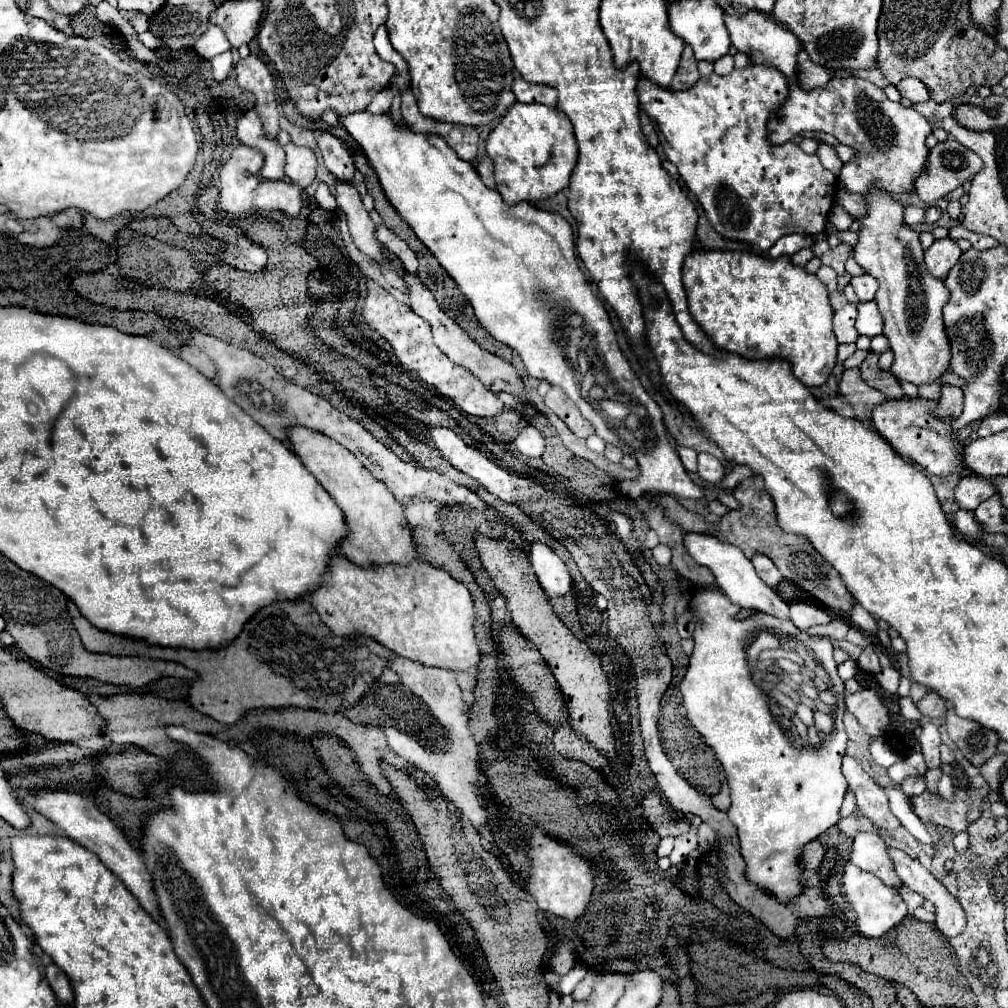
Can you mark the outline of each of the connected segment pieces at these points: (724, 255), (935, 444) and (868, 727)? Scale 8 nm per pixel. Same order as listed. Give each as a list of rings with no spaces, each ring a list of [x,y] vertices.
[[[693,250],[683,264],[683,286],[689,298],[693,320],[705,330],[709,340],[725,350],[747,358],[779,356],[791,362],[793,374],[805,386],[821,386],[837,362],[837,340],[833,334],[827,286],[803,266],[791,262],[791,256],[767,258],[749,252],[731,250]]]
[[[909,396],[887,398],[881,406],[875,406],[871,414],[871,422],[879,430],[879,434],[895,448],[895,452],[901,454],[901,458],[919,464],[929,474],[935,474],[935,476],[957,474],[961,478],[975,476],[975,474],[969,474],[963,462],[963,448],[969,442],[969,438],[957,440],[955,438],[957,432],[953,430],[953,422],[957,418],[935,416],[933,410],[937,406],[939,406],[939,400],[927,400],[921,396],[919,398],[909,398]]]
[[[863,688],[859,692],[847,694],[845,704],[847,704],[847,710],[859,720],[861,728],[869,736],[883,736],[889,724],[889,716],[887,716],[885,704],[881,702],[875,690]]]

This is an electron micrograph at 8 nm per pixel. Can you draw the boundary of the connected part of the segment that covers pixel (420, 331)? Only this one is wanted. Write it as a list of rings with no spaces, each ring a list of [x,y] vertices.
[[[367,278],[367,286],[369,286],[369,294],[365,298],[365,306],[361,308],[361,320],[369,328],[379,332],[391,344],[397,360],[401,362],[401,366],[405,370],[413,370],[415,374],[419,374],[419,378],[423,382],[427,382],[429,386],[437,388],[439,394],[451,398],[467,414],[481,416],[481,418],[491,418],[491,416],[497,416],[503,410],[503,402],[497,400],[491,394],[489,388],[485,388],[481,382],[477,382],[477,378],[469,370],[465,370],[463,366],[453,364],[437,348],[437,344],[433,342],[429,322],[425,322],[417,314],[413,314],[407,304],[399,302],[391,292],[383,290],[381,286],[377,286],[377,282],[373,282],[371,278]]]

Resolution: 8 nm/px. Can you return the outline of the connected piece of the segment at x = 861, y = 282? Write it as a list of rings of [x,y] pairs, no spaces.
[[[869,274],[851,278],[851,286],[855,290],[855,294],[859,296],[859,300],[873,300],[875,292],[877,292],[877,280],[873,280]]]

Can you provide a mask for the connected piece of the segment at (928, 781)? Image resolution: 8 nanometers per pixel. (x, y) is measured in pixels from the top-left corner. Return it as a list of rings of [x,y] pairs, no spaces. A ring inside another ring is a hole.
[[[927,768],[927,772],[923,774],[927,792],[929,792],[931,796],[939,796],[939,794],[937,794],[937,784],[939,784],[939,778],[941,778],[941,776],[943,776],[941,768]]]

